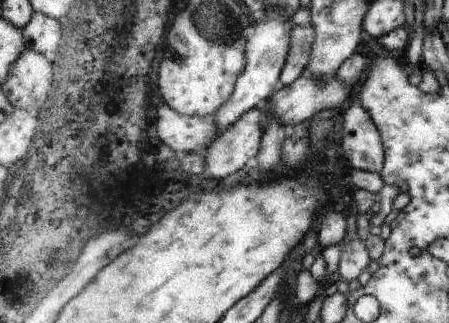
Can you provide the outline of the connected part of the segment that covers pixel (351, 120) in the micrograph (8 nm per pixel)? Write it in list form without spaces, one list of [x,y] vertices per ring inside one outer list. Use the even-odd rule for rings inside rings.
[[[360,102],[352,103],[343,114],[343,130],[339,131],[343,153],[353,168],[381,173],[385,153],[381,135],[371,115]]]

